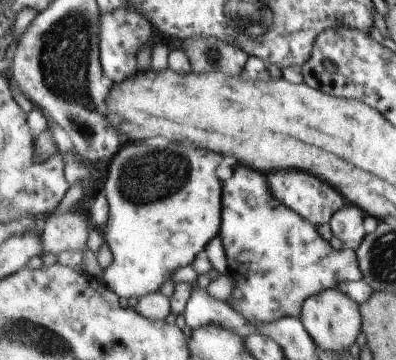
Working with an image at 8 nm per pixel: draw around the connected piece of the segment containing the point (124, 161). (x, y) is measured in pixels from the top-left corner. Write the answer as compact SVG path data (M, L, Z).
M187 142L187 148L181 146L173 152L145 144L127 144L115 156L103 188L111 212L109 222L100 231L113 257L112 263L105 269L103 281L117 296L140 299L159 292L179 268L193 264L193 260L202 255L207 245L220 234L224 222L224 190L221 190L223 184L215 170L221 160L223 158L219 154L199 150L191 142Z

